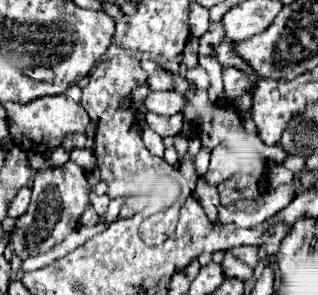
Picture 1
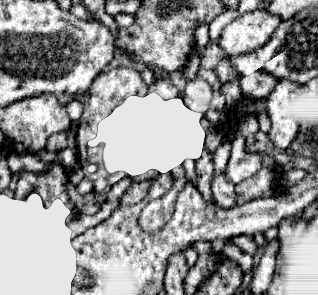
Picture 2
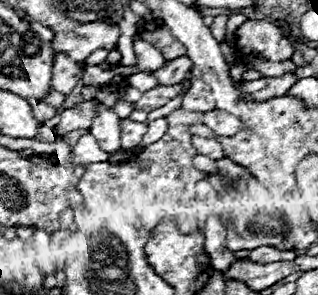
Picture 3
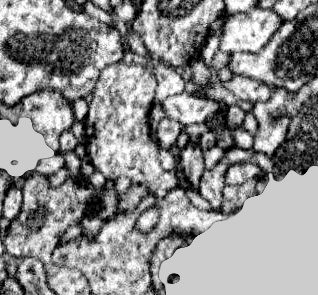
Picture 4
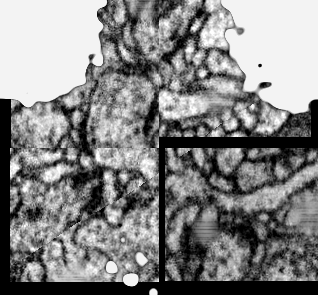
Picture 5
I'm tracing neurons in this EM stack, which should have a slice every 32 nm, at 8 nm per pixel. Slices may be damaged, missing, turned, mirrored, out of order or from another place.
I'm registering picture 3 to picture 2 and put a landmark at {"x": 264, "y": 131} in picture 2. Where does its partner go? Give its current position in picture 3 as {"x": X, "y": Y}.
{"x": 107, "y": 50}

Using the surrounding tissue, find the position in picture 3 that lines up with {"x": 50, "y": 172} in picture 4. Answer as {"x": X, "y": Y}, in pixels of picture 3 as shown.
{"x": 224, "y": 227}

